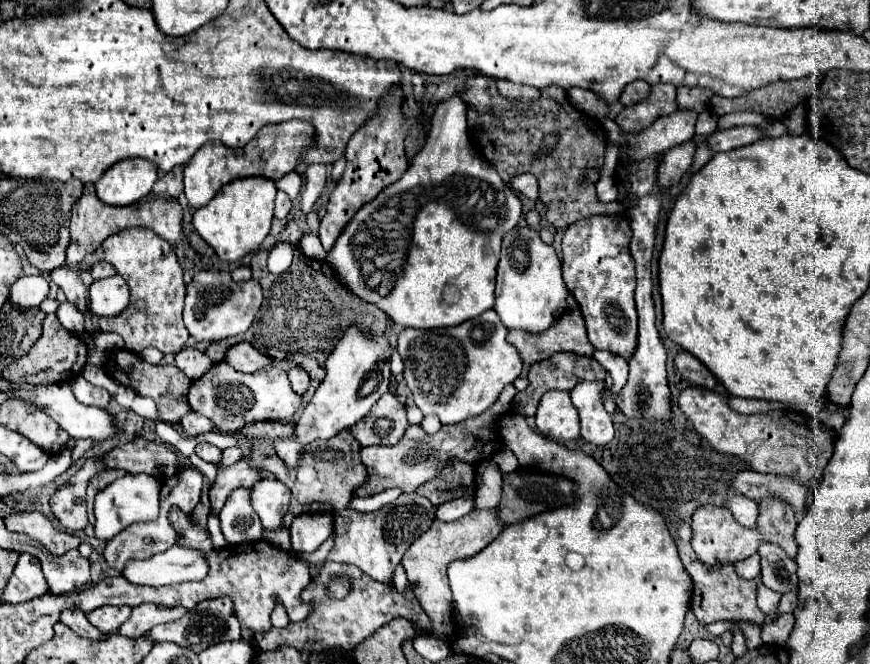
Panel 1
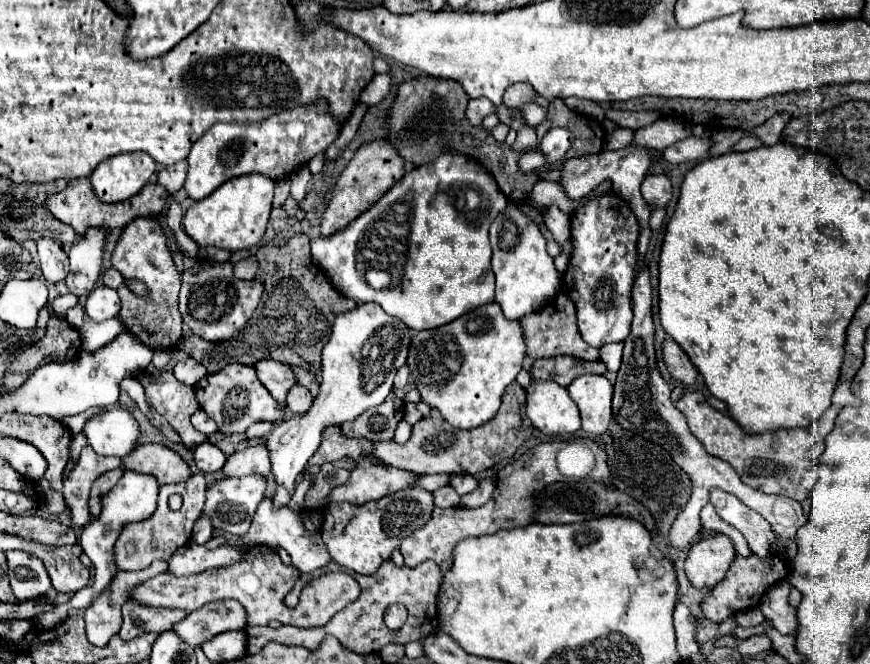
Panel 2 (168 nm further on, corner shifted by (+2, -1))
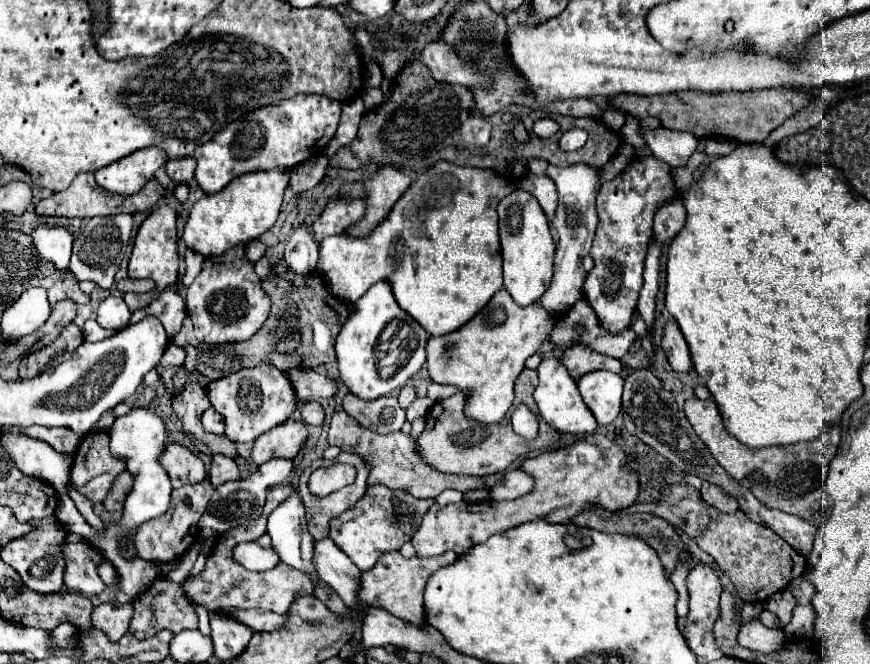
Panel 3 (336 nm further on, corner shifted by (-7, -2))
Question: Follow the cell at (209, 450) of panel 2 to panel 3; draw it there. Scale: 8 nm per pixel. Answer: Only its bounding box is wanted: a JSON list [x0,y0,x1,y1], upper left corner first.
[209,455,241,487]

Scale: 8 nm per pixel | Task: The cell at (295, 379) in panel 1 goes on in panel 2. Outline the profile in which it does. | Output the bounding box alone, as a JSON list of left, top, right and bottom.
[286,384,312,414]

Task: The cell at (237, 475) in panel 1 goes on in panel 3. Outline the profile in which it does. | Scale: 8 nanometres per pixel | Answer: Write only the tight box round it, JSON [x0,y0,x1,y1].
[251,419,309,465]

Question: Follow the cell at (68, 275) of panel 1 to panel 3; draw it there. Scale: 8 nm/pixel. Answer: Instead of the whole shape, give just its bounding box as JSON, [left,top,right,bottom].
[33,227,73,269]

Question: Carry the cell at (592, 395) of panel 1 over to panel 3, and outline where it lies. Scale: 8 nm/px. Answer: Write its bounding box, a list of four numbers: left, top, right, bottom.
[579,371,623,425]

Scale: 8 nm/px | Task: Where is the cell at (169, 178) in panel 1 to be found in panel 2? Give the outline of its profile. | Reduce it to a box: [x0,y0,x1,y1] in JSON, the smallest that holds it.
[158,160,186,194]

